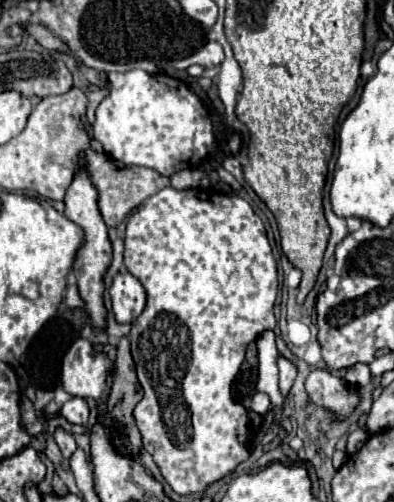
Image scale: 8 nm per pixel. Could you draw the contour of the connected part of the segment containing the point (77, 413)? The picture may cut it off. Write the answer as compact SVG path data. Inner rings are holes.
M71 397L59 411L69 423L75 423L75 425L85 425L87 423L87 417L89 417L89 407L85 403L85 399L81 397Z

